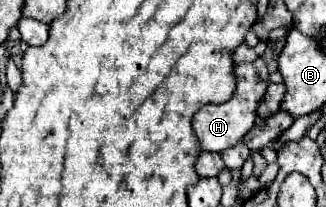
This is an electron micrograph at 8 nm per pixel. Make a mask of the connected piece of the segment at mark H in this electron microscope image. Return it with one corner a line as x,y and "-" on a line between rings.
258,56
254,62
236,64
236,94
224,104
204,106
194,116
192,126
194,126
194,132
196,132
198,140
200,140
202,150
222,152
222,150
242,142
242,138
254,128
254,124
258,120
258,112
256,110
258,110
260,102
264,100
268,84
270,84
270,72
268,72
266,62
264,62
262,56

